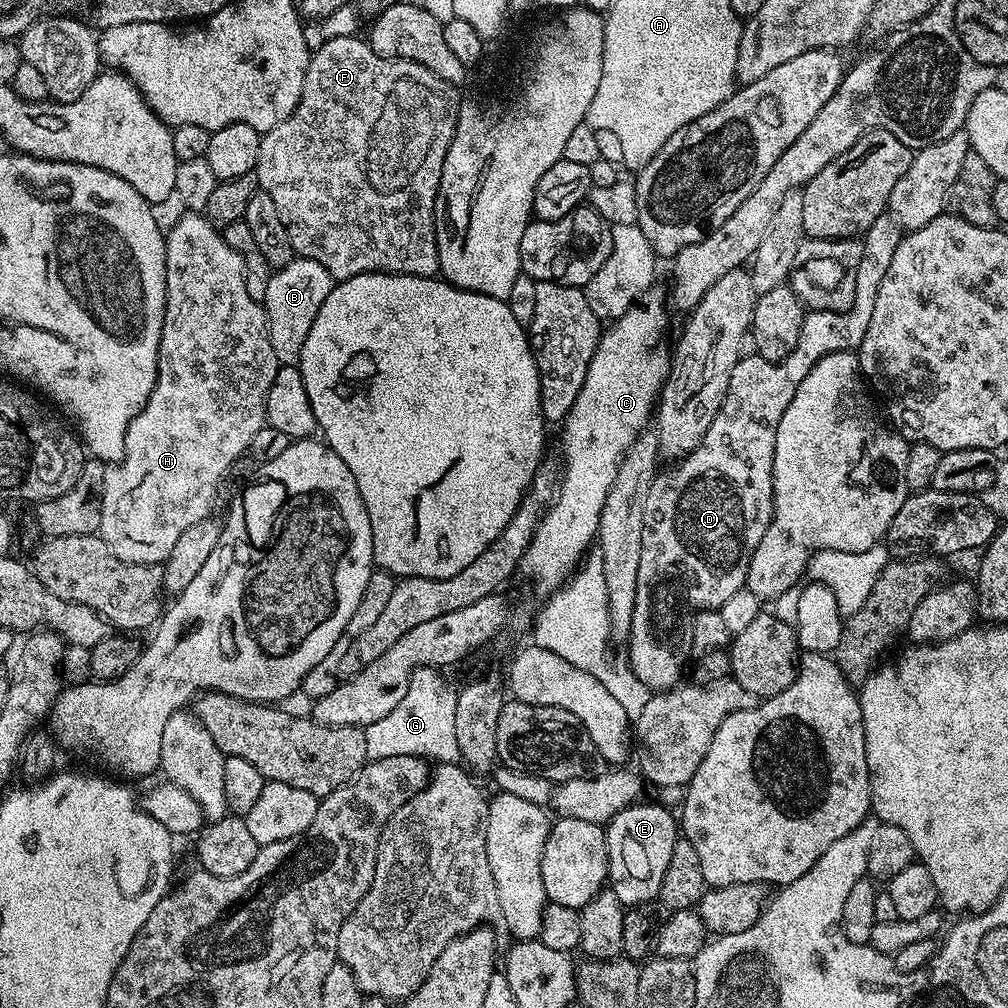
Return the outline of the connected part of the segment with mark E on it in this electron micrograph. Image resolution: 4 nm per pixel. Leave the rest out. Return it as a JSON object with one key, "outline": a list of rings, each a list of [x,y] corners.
{"outline":[[[644,803],[618,810],[604,833],[608,847],[608,884],[626,906],[651,904],[659,897],[662,878],[666,878],[666,866],[670,866],[670,854],[674,854],[674,842],[678,839],[674,812],[660,804]]]}

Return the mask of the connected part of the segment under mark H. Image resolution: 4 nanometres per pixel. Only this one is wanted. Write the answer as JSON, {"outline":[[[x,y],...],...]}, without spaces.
{"outline":[[[186,214],[165,235],[164,245],[166,246],[166,308],[158,342],[158,374],[154,382],[154,390],[146,406],[133,418],[126,430],[124,457],[104,469],[102,522],[98,535],[106,542],[108,551],[127,564],[163,565],[164,560],[170,558],[170,550],[174,550],[178,537],[190,526],[194,526],[194,522],[209,519],[213,511],[212,500],[216,496],[218,486],[225,483],[224,475],[231,470],[232,463],[240,455],[243,457],[247,453],[250,438],[254,438],[254,434],[258,434],[258,430],[265,427],[266,394],[270,394],[270,382],[274,382],[274,374],[282,367],[276,360],[274,349],[270,344],[264,305],[261,301],[250,298],[250,294],[246,294],[242,254],[226,246],[221,229],[215,228],[202,214]]]}

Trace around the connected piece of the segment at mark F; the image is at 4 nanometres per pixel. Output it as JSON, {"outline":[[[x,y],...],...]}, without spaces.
{"outline":[[[333,35],[332,40],[328,40],[320,49],[311,53],[308,69],[306,70],[306,78],[302,82],[302,98],[298,98],[298,106],[290,114],[290,118],[286,118],[278,126],[271,128],[269,132],[263,133],[260,137],[260,145],[258,146],[258,162],[255,166],[256,182],[259,191],[270,194],[274,206],[278,206],[278,215],[282,218],[282,226],[286,226],[286,234],[290,234],[290,242],[292,243],[293,253],[297,257],[306,259],[314,259],[320,262],[332,275],[336,282],[349,280],[358,274],[366,274],[367,272],[386,272],[389,276],[431,276],[435,277],[440,271],[440,263],[438,262],[438,242],[434,234],[434,206],[436,205],[436,195],[438,194],[438,186],[442,178],[442,162],[446,162],[446,150],[450,150],[450,142],[454,138],[454,130],[456,129],[456,119],[460,113],[460,105],[462,97],[459,96],[457,85],[448,84],[442,78],[438,78],[438,74],[434,74],[430,70],[426,70],[426,66],[422,66],[418,62],[410,62],[409,60],[387,60],[378,54],[374,54],[374,50],[368,45],[367,39],[355,36],[337,36]]]}

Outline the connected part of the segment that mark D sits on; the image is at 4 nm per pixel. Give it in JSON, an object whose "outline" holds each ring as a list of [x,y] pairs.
{"outline":[[[890,214],[879,216],[868,227],[866,239],[863,241],[864,257],[862,258],[860,269],[856,275],[856,300],[854,303],[845,312],[809,311],[802,322],[802,330],[800,331],[798,342],[794,346],[794,350],[789,356],[782,358],[778,362],[770,362],[766,358],[755,354],[741,355],[740,361],[734,366],[734,374],[730,374],[726,398],[722,402],[722,406],[718,410],[714,422],[710,422],[710,430],[706,430],[706,434],[702,438],[700,445],[679,462],[668,466],[665,472],[664,469],[657,471],[656,477],[654,478],[654,486],[650,486],[650,494],[646,494],[646,510],[644,511],[642,521],[642,559],[638,561],[638,590],[634,598],[632,633],[630,633],[626,641],[629,660],[627,660],[627,663],[630,665],[636,677],[649,690],[674,688],[677,684],[681,683],[683,676],[680,675],[683,672],[685,675],[686,672],[686,664],[684,668],[684,652],[686,656],[686,621],[698,612],[718,610],[726,602],[726,598],[731,598],[736,591],[747,585],[750,558],[754,554],[758,542],[762,542],[762,534],[766,534],[766,530],[772,521],[772,467],[774,466],[774,442],[776,441],[778,422],[782,422],[782,414],[786,414],[786,406],[790,406],[790,398],[794,398],[794,390],[798,390],[802,378],[806,378],[806,374],[810,372],[814,366],[814,362],[818,362],[823,356],[831,352],[846,352],[859,349],[862,338],[866,338],[866,329],[870,327],[870,317],[874,315],[874,298],[878,298],[878,286],[882,282],[882,278],[886,278],[886,266],[890,266],[890,262],[894,258],[894,250],[898,250],[901,239],[902,229],[900,223]]]}

